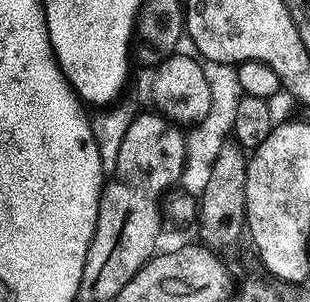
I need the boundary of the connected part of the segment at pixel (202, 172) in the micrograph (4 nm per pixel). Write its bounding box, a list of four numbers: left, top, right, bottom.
[179,61,241,197]

